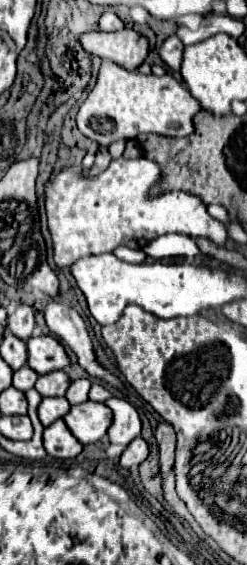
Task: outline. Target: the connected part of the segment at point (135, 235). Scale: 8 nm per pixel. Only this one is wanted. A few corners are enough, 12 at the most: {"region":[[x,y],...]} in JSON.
{"region":[[114,159],[46,185],[54,261],[166,233],[226,241],[198,195],[148,197],[160,169]]}

